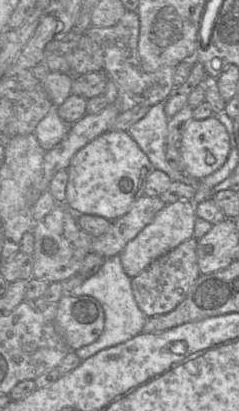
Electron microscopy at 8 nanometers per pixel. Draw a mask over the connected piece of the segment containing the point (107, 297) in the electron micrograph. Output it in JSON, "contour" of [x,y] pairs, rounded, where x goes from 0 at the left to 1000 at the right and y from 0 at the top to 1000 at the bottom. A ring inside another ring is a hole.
{"contour":[[[498,620],[448,628],[414,659],[351,681],[339,696],[310,701],[301,720],[385,720],[427,745],[439,764],[435,798],[418,818],[385,835],[314,852],[339,876],[356,876],[406,856],[515,835],[582,815],[615,779],[615,769],[582,752],[552,710],[548,679],[519,659]]]}

